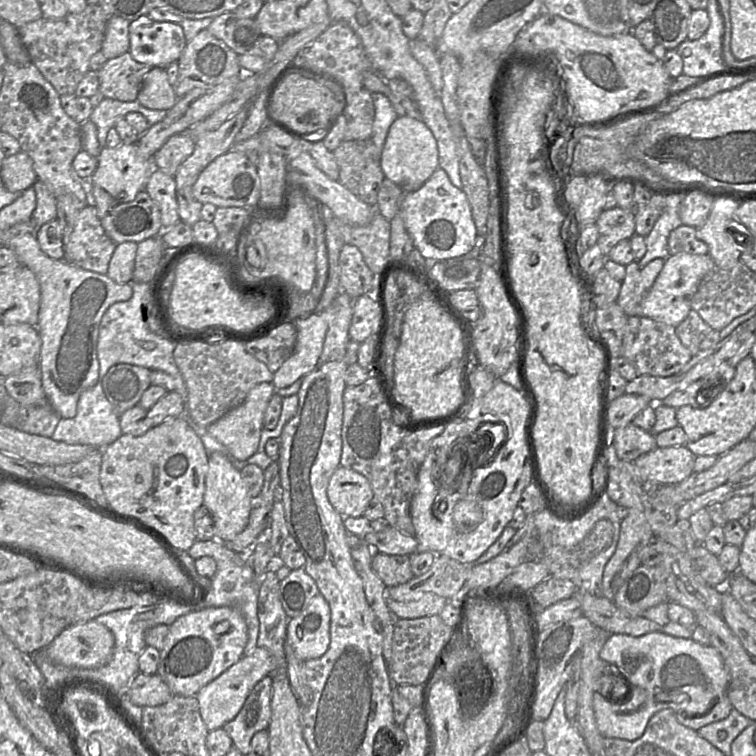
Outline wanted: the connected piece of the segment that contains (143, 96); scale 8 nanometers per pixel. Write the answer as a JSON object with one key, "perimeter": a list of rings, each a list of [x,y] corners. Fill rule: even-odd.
{"perimeter":[[[153,67],[144,75],[136,100],[148,109],[167,111],[177,99],[165,68]]]}

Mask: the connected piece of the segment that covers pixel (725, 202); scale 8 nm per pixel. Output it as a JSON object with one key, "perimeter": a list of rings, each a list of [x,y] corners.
{"perimeter":[[[710,198],[714,199],[712,209],[705,224],[697,228],[696,235],[708,245],[708,254],[716,267],[732,269],[741,261],[744,252],[732,230],[740,235],[747,234],[745,247],[749,246],[750,235],[747,228],[736,220],[740,204],[728,198]]]}

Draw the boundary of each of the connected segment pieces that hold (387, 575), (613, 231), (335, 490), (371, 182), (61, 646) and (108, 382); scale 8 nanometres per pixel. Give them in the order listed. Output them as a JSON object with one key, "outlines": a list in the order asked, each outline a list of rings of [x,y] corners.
{"outlines":[[[[374,553],[371,568],[387,587],[406,583],[414,577],[409,556]]],[[[616,206],[604,210],[595,224],[599,231],[596,244],[605,256],[608,256],[620,241],[630,240],[636,234],[634,209],[623,209]]],[[[339,466],[332,474],[327,496],[334,509],[345,517],[359,518],[374,499],[369,480],[355,470]]],[[[371,138],[342,141],[333,154],[339,168],[337,181],[364,203],[375,206],[385,177]]],[[[90,620],[69,626],[45,648],[30,655],[44,656],[69,668],[96,669],[110,661],[114,644],[113,633]]],[[[117,364],[107,371],[102,380],[103,391],[119,417],[138,405],[144,391],[151,386],[151,371],[131,364]]]]}

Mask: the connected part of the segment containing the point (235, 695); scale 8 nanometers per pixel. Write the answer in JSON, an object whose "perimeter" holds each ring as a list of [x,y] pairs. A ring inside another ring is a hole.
{"perimeter":[[[258,647],[252,654],[243,655],[238,662],[202,687],[195,697],[208,731],[223,728],[232,721],[242,709],[255,685],[266,675],[274,674],[279,668],[279,662],[281,661],[278,661],[267,649]]]}

